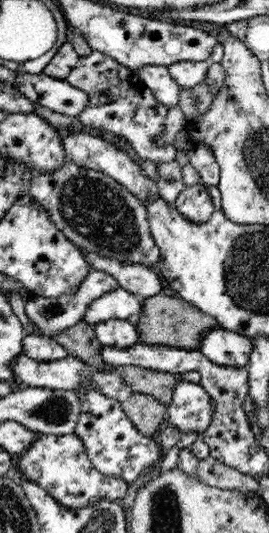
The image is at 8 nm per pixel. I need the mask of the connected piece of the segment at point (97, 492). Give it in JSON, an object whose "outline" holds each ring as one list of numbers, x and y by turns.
{"outline":[[38,434,33,446,18,454,17,466,24,479,36,482,65,508,71,510,87,508,99,502,101,498,119,503,127,494,128,484,121,478,108,477,99,472,85,451,83,442,75,434,65,436]]}

